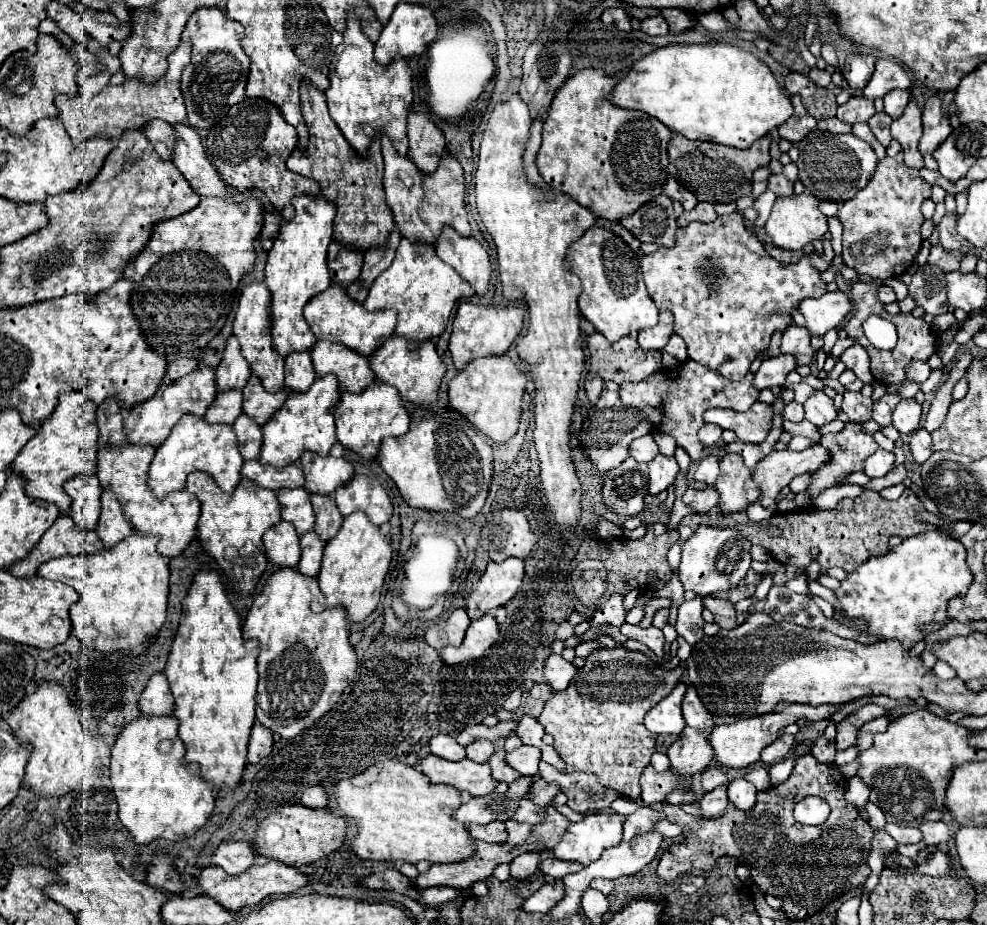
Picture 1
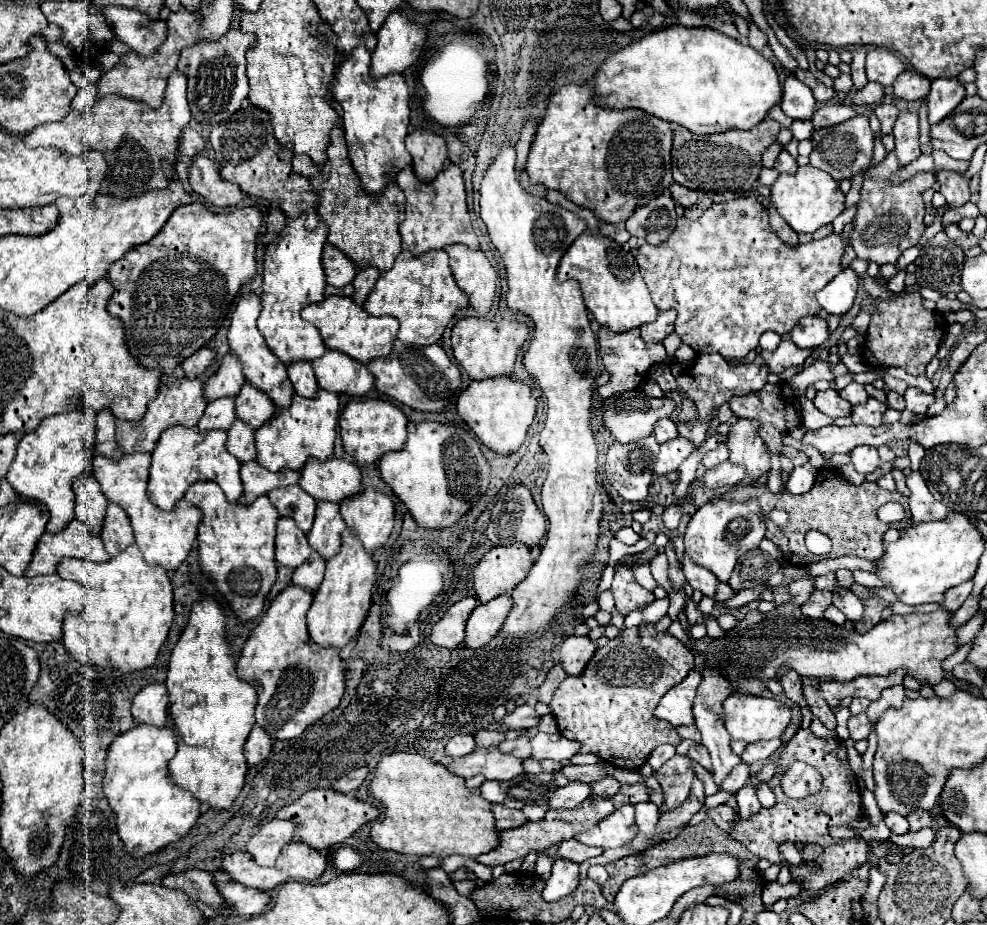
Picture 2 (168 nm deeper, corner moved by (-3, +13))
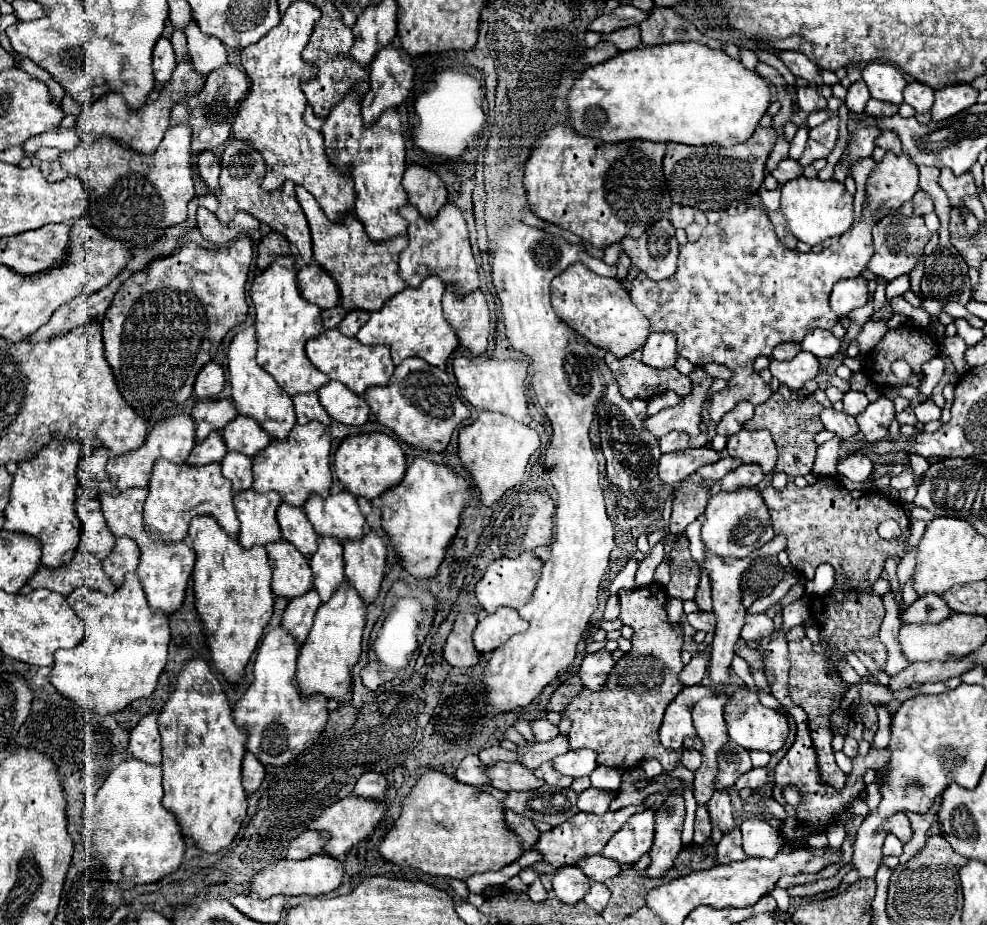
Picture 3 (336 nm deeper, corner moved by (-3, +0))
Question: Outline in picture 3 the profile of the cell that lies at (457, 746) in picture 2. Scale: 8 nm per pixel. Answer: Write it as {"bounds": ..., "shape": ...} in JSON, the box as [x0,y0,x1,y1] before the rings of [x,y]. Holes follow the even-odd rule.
{"bounds":[456,755,490,787],"shape":[[[468,755],[468,757],[462,759],[462,763],[460,763],[458,771],[456,771],[456,779],[460,783],[474,785],[474,787],[490,783],[490,779],[486,775],[486,765],[478,759],[478,755]]]}

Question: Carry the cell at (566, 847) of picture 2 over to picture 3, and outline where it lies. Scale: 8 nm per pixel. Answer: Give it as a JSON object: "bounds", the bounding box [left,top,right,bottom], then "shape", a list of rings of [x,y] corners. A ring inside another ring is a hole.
{"bounds":[578,855,622,881],"shape":[[[596,855],[596,857],[586,857],[584,861],[578,863],[578,867],[584,871],[584,875],[590,879],[590,881],[606,881],[610,877],[616,877],[622,867],[618,861],[612,861],[612,859],[606,859],[602,855]]]}

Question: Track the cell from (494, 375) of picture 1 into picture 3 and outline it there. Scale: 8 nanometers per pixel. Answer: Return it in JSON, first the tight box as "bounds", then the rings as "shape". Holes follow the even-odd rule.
{"bounds":[458,413,538,507],"shape":[[[480,413],[474,423],[462,427],[458,437],[458,457],[478,489],[480,505],[490,507],[504,491],[514,487],[522,479],[528,459],[538,447],[538,433],[528,423],[516,425],[516,421],[498,413]]]}

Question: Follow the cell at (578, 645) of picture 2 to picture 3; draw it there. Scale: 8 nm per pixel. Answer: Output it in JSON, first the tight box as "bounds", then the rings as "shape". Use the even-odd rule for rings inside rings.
{"bounds":[578,649,616,691],"shape":[[[600,649],[584,657],[578,675],[584,681],[584,687],[588,687],[590,691],[600,691],[606,685],[608,675],[614,669],[614,665],[616,661],[612,659],[612,653],[608,649]]]}

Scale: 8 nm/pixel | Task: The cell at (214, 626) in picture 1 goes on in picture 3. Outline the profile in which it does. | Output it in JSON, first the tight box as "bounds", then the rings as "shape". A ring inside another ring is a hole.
{"bounds":[128,659,246,853],"shape":[[[190,659],[190,661],[186,661],[184,671],[182,671],[180,677],[178,677],[176,691],[174,691],[174,693],[170,695],[170,699],[166,701],[162,713],[160,713],[160,715],[156,715],[156,713],[146,715],[146,717],[132,729],[132,733],[130,733],[130,749],[128,749],[128,751],[130,751],[130,755],[132,755],[134,759],[140,759],[140,761],[150,763],[150,765],[160,765],[160,761],[162,761],[162,771],[164,771],[164,781],[162,781],[162,785],[164,785],[164,797],[162,797],[162,805],[164,805],[164,809],[168,809],[168,811],[176,817],[176,821],[178,821],[178,825],[180,825],[180,833],[182,833],[184,837],[190,837],[198,849],[202,849],[204,853],[218,853],[222,847],[228,847],[228,845],[232,843],[232,839],[238,835],[238,829],[240,829],[240,825],[242,825],[242,821],[244,821],[244,817],[246,817],[246,793],[244,793],[242,775],[240,775],[242,757],[244,757],[244,753],[246,753],[244,745],[246,745],[246,733],[242,733],[242,731],[234,725],[232,709],[230,709],[230,705],[228,705],[228,701],[226,701],[226,695],[222,693],[220,681],[212,675],[212,671],[210,671],[210,667],[206,665],[206,661],[202,661],[202,659]]]}

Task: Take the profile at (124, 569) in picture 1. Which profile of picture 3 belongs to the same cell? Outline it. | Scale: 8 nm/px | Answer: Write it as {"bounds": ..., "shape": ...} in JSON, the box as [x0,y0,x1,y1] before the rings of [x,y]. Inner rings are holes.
{"bounds":[50,539,170,715],"shape":[[[116,539],[114,551],[102,561],[104,573],[120,587],[124,575],[130,573],[114,595],[96,593],[94,589],[80,587],[68,595],[68,605],[86,625],[86,637],[68,651],[54,653],[54,667],[50,683],[54,689],[74,701],[84,711],[96,711],[98,715],[110,715],[122,711],[136,699],[146,699],[156,689],[158,677],[166,665],[166,653],[170,643],[170,629],[166,615],[154,615],[140,579],[134,573],[138,567],[138,545],[132,539]]]}

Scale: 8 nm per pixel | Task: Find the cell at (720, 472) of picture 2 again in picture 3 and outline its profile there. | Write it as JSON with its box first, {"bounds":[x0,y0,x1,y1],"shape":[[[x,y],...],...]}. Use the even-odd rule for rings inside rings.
{"bounds":[720,463,764,491],"shape":[[[746,463],[728,473],[722,481],[720,487],[724,491],[734,491],[738,487],[756,487],[764,479],[764,471],[760,469],[758,463]]]}

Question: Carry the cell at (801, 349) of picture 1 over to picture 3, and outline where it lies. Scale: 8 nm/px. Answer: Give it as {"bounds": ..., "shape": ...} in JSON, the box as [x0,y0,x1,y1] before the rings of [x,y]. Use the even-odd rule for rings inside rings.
{"bounds":[800,329,842,359],"shape":[[[812,329],[804,337],[804,341],[800,343],[800,347],[804,351],[810,351],[812,355],[816,355],[820,359],[820,357],[832,357],[832,355],[836,355],[838,349],[840,349],[840,343],[842,341],[836,339],[830,331],[826,331],[826,329]]]}

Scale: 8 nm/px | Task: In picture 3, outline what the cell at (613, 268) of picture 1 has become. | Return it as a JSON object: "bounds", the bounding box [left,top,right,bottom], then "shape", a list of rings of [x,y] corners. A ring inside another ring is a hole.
{"bounds":[552,263,650,359],"shape":[[[582,263],[570,265],[552,281],[552,307],[556,315],[588,343],[620,359],[640,349],[650,335],[648,321],[644,321],[644,315],[636,309],[622,283],[618,279],[594,275]]]}

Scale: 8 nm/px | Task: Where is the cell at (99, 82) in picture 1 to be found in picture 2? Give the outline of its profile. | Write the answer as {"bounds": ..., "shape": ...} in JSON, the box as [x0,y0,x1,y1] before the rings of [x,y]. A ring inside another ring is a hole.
{"bounds":[72,84,98,110],"shape":[[[86,84],[84,88],[78,88],[76,98],[72,100],[72,108],[74,110],[84,110],[84,108],[92,108],[92,104],[96,102],[98,96],[98,84]]]}

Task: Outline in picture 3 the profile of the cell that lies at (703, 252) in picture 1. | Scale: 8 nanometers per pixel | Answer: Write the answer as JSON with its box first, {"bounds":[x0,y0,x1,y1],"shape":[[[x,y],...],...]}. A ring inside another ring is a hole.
{"bounds":[630,153,918,423],"shape":[[[886,153],[880,163],[872,169],[866,179],[866,199],[860,221],[856,221],[834,245],[822,249],[820,253],[800,253],[798,249],[788,249],[772,229],[766,211],[754,207],[734,217],[722,217],[718,223],[708,225],[698,241],[686,243],[680,247],[678,271],[664,281],[652,281],[638,273],[632,281],[630,297],[634,305],[648,317],[650,331],[670,331],[678,339],[678,355],[688,359],[692,365],[700,367],[706,363],[718,363],[732,371],[732,379],[728,387],[714,394],[710,399],[710,419],[718,423],[728,411],[736,407],[740,401],[750,401],[760,405],[770,399],[772,389],[762,377],[754,371],[754,359],[760,355],[770,357],[772,349],[780,343],[802,343],[808,331],[816,327],[832,329],[840,319],[830,309],[830,291],[832,285],[862,275],[870,257],[872,257],[872,227],[878,221],[878,209],[898,209],[904,201],[910,201],[918,191],[918,167],[908,161],[902,153],[896,157],[894,153]]]}

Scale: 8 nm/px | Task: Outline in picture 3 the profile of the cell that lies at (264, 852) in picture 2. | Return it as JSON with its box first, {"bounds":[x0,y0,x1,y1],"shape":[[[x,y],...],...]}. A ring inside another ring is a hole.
{"bounds":[286,831,330,861],"shape":[[[304,831],[302,835],[292,839],[292,845],[288,847],[286,857],[294,859],[294,861],[300,861],[300,859],[308,859],[312,855],[318,855],[318,853],[322,853],[328,839],[330,839],[330,835],[326,831],[324,833],[320,833],[320,831]]]}

